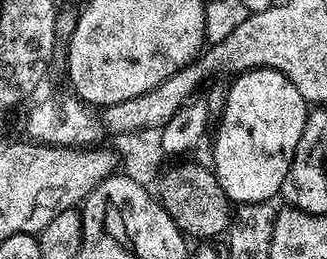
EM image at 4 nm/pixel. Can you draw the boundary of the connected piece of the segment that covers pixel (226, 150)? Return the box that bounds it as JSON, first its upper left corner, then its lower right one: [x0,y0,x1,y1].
[212,67,308,204]

